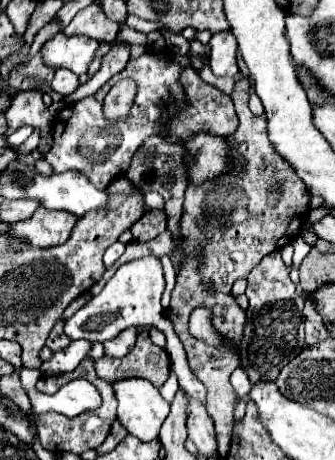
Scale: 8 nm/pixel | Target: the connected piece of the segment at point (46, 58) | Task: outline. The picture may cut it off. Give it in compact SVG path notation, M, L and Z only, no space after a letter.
M59 32L53 38L49 38L49 42L43 44L41 56L43 64L49 68L67 68L81 76L87 72L87 66L93 60L97 48L99 48L97 40L85 36L67 38L63 32Z

